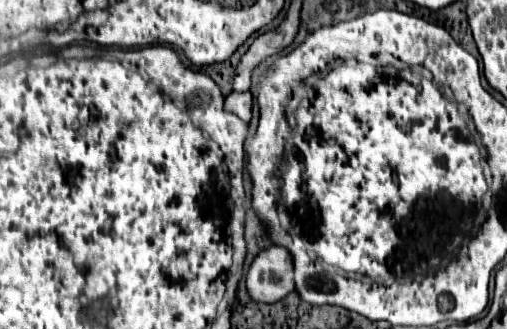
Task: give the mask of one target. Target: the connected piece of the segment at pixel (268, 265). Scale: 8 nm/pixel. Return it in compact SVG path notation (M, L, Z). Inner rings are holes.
M285 248L261 250L247 270L247 294L255 302L277 302L293 292L293 266Z

